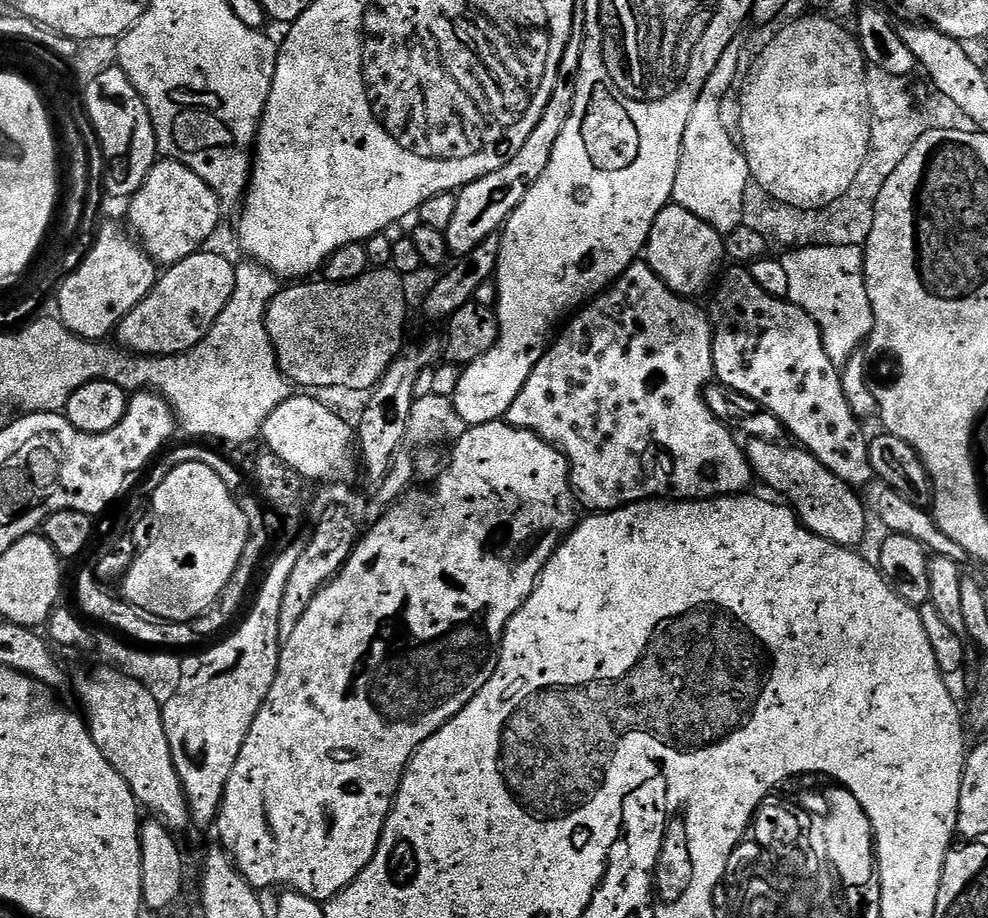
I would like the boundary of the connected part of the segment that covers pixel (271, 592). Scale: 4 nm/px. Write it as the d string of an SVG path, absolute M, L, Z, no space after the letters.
M303 543L292 544L269 566L248 617L235 625L236 632L229 631L221 644L197 656L185 655L181 659L181 681L172 699L162 705L166 742L170 742L174 770L178 770L184 796L188 799L191 823L200 828L211 829L215 825L226 794L226 782L230 782L230 770L234 770L246 734L250 734L250 726L254 726L254 718L258 710L262 710L270 686L274 686L282 647L278 613L282 611L286 581L298 558L302 558L303 549Z

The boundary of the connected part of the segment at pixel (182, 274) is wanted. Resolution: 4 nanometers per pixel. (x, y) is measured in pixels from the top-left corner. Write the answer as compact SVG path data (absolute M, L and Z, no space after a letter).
M208 251L196 252L159 273L150 294L120 320L114 333L119 347L137 356L178 356L203 342L236 289L236 264L220 252Z

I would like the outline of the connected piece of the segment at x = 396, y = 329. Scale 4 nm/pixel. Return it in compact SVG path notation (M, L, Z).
M388 268L369 270L345 284L330 284L323 278L317 280L317 284L296 282L281 287L280 293L270 302L264 324L276 352L276 361L289 381L296 386L301 384L304 387L301 389L345 388L348 392L371 393L406 344L404 323L408 320L408 300L404 297L405 281L399 272Z

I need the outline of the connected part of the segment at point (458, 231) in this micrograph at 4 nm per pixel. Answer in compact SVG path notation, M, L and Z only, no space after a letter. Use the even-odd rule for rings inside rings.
M577 6L574 10L574 22L570 30L570 42L562 54L560 68L554 74L554 83L547 93L548 101L546 110L542 110L542 118L534 130L530 130L530 138L498 170L470 182L466 187L459 189L454 206L454 218L450 221L448 231L444 233L448 243L448 251L453 257L463 258L478 246L488 236L497 235L503 229L505 222L510 218L512 211L526 198L530 186L542 178L542 170L546 170L546 165L550 162L550 154L554 154L554 142L558 142L558 134L566 126L566 118L570 118L570 110L574 106L576 97L576 78L580 74L580 59L584 49L584 10Z

